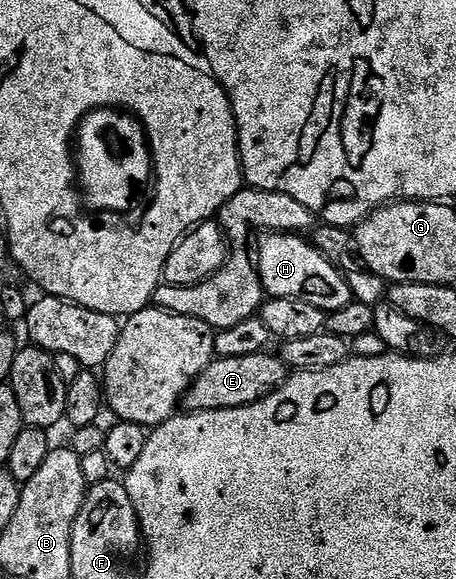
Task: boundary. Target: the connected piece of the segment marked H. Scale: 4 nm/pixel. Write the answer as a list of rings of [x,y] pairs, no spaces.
[[[271,231],[262,237],[259,249],[257,245],[257,264],[263,290],[268,296],[303,298],[326,313],[340,310],[353,300],[347,278],[325,253],[299,238],[302,236]]]

